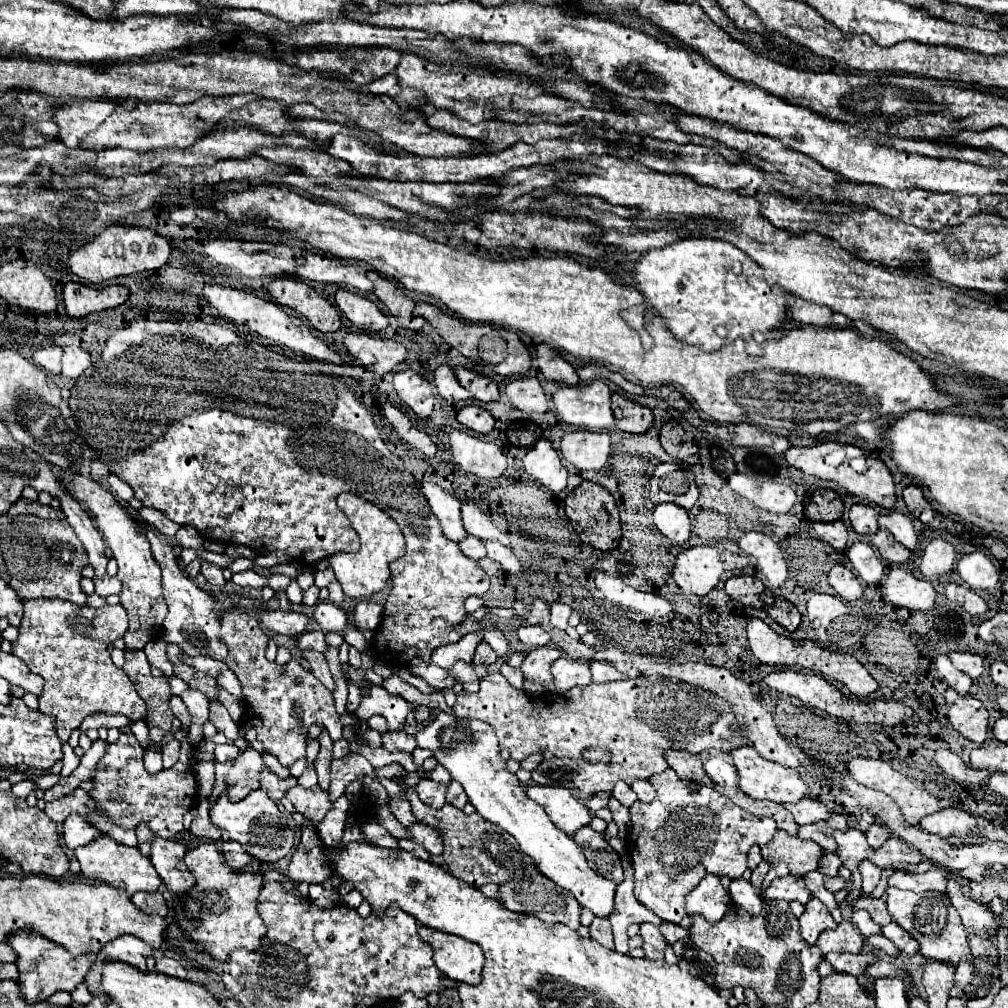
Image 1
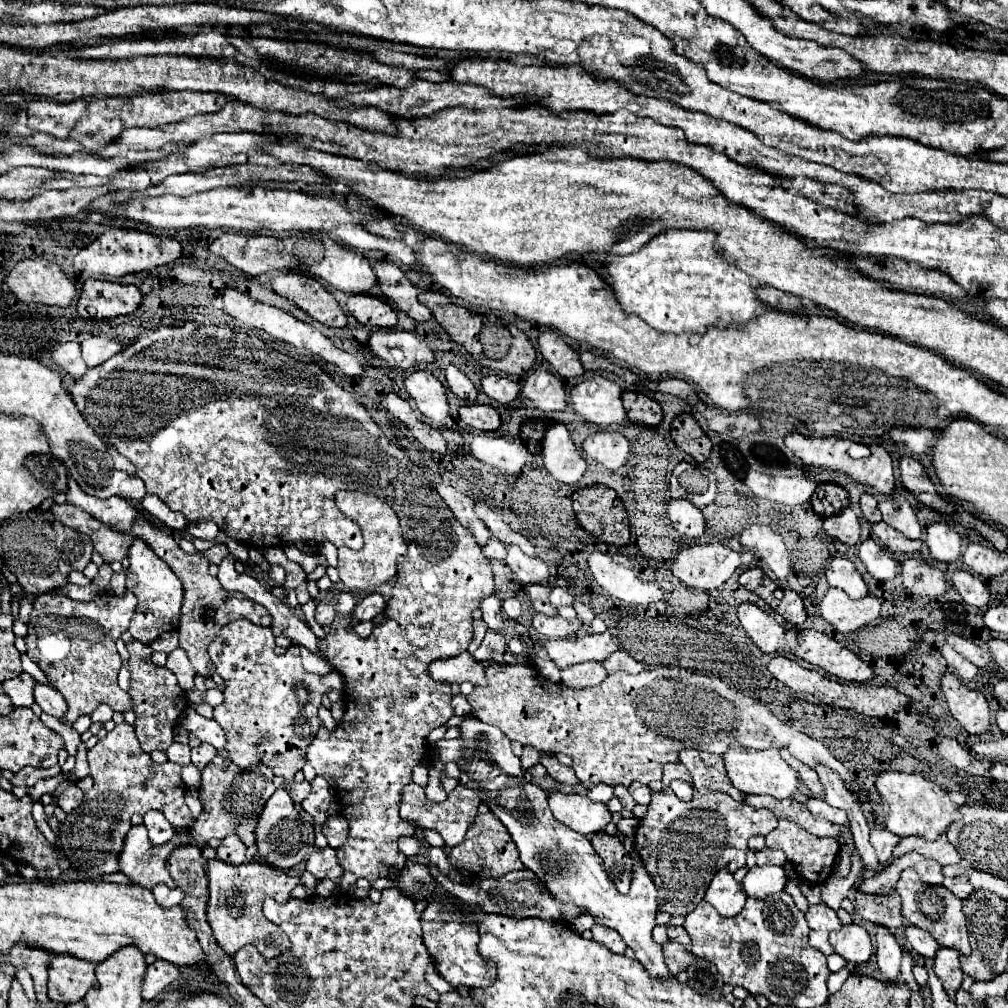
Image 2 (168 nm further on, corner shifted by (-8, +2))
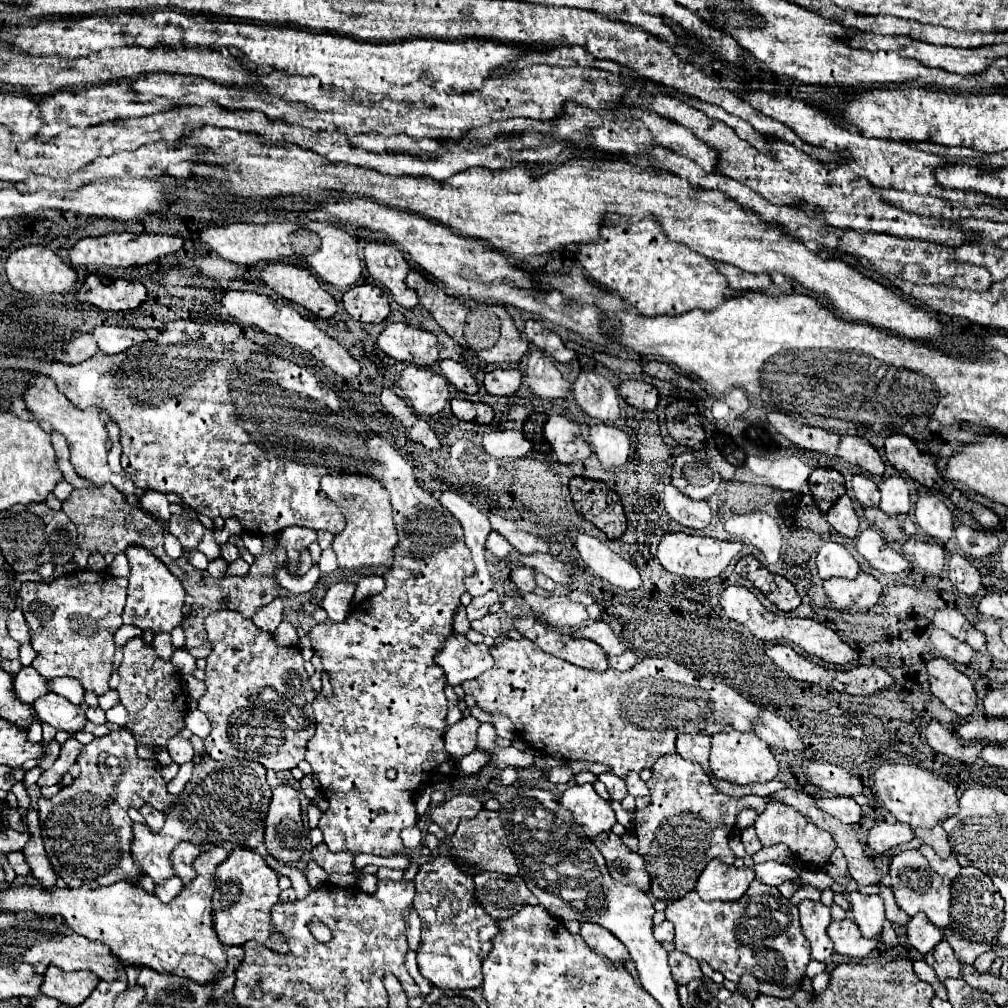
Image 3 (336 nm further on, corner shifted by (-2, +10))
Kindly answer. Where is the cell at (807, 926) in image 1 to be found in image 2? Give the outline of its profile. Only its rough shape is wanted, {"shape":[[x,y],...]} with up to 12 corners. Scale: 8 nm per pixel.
{"shape":[[810,905],[810,945],[824,955],[834,949],[830,931],[842,927],[828,905]]}

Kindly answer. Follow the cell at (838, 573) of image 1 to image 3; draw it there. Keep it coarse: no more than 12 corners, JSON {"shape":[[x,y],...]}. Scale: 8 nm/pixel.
{"shape":[[828,541],[818,557],[818,575],[852,579],[860,573],[854,555]]}

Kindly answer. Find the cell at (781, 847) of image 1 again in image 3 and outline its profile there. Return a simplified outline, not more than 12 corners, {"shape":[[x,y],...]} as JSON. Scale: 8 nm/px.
{"shape":[[768,801],[754,829],[804,865],[824,867],[834,839],[794,807]]}

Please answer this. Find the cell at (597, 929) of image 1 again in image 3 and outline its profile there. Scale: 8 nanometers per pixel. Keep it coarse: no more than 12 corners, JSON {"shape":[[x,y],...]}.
{"shape":[[582,923],[580,937],[610,963],[630,959],[626,947],[596,923]]}

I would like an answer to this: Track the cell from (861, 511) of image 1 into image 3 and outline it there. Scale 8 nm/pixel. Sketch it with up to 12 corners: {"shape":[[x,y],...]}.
{"shape":[[854,475],[856,499],[862,507],[880,503],[874,479]]}

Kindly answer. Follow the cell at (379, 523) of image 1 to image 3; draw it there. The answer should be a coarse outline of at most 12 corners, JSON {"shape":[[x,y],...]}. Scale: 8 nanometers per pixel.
{"shape":[[324,475],[346,517],[342,569],[388,563],[399,539],[390,496],[368,475]]}

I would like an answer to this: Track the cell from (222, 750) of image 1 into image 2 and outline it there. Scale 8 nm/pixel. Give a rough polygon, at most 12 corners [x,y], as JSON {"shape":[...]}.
{"shape":[[188,709],[182,727],[200,741],[226,747],[226,737],[214,719]]}

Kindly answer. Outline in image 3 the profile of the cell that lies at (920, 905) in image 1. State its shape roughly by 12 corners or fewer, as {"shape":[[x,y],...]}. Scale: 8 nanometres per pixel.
{"shape":[[918,851],[890,861],[890,887],[910,917],[950,925],[950,887]]}

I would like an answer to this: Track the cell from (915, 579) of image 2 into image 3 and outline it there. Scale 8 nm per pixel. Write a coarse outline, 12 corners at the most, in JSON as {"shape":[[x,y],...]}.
{"shape":[[910,539],[904,555],[922,571],[938,575],[944,549],[938,543]]}

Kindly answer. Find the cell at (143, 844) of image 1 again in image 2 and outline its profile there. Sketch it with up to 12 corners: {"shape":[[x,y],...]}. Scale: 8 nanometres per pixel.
{"shape":[[148,811],[144,825],[152,845],[174,837],[174,827],[160,811]]}

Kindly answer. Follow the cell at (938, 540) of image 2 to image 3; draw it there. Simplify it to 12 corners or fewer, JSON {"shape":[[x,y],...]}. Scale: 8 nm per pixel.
{"shape":[[920,495],[914,509],[922,531],[946,543],[952,511],[934,495]]}

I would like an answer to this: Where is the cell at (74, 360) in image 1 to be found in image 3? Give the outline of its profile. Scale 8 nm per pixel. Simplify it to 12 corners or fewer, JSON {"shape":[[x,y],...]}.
{"shape":[[98,327],[98,347],[116,355],[148,339],[144,329]]}

